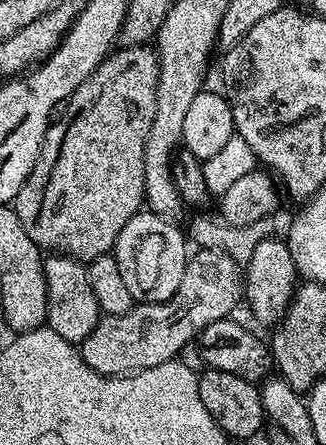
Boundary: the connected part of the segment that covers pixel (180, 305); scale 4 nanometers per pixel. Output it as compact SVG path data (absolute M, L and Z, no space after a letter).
M200 248L192 252L187 258L185 275L181 275L181 287L178 291L167 301L158 301L152 305L139 303L125 314L104 316L97 323L95 330L83 340L83 361L94 373L99 373L102 377L125 377L145 371L149 367L157 367L166 361L176 360L180 356L179 352L190 341L192 344L198 338L199 332L209 327L209 323L217 323L232 316L231 308L234 307L235 300L239 301L241 297L241 277L238 272L235 274L235 270L236 263L216 249Z

